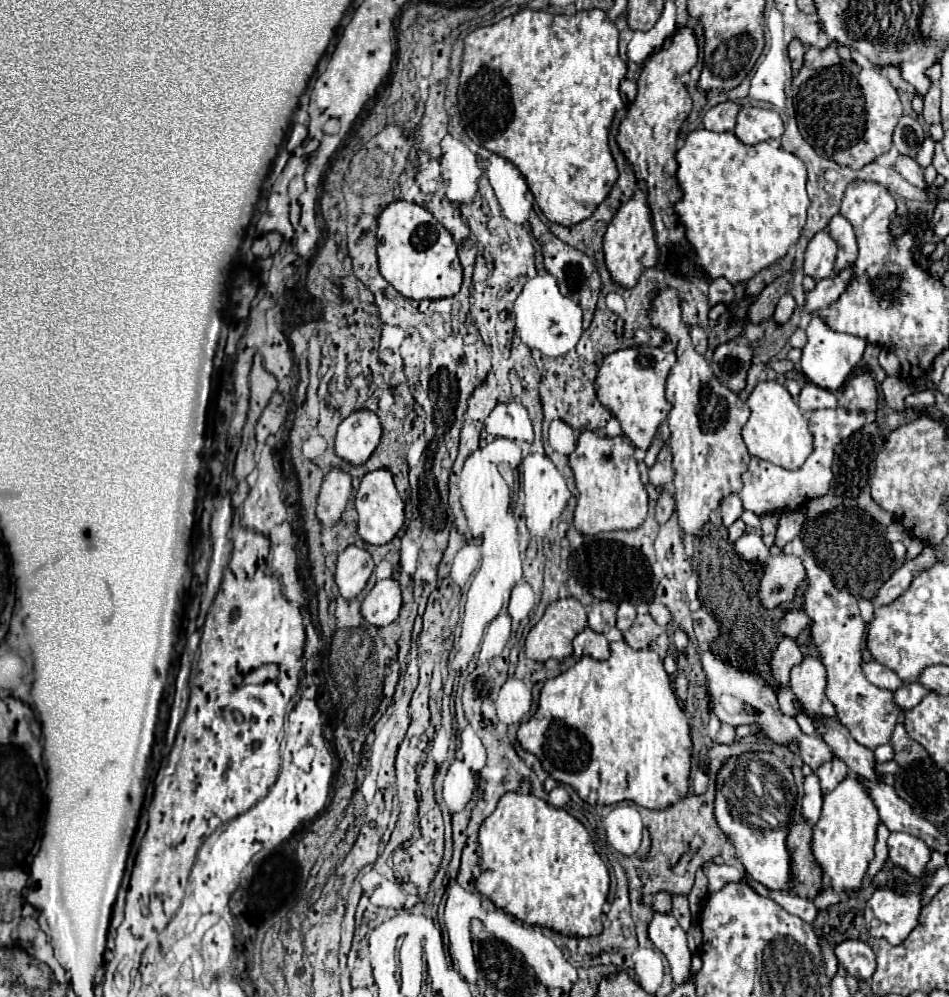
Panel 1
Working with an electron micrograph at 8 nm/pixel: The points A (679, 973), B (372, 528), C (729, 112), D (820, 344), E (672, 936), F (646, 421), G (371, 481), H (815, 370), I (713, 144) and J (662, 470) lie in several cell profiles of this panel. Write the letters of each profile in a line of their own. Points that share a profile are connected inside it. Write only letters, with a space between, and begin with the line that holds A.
A E
B G
C
D H
F
I
J

